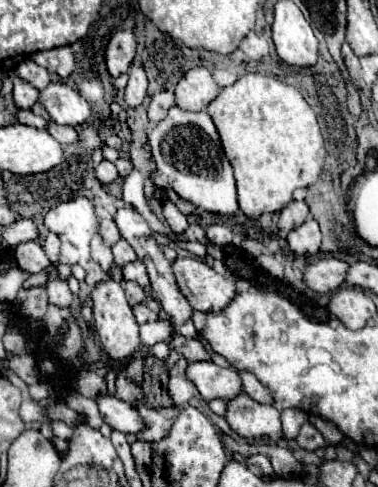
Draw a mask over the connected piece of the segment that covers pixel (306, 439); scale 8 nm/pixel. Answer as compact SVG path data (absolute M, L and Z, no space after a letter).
M307 421L307 423L303 423L303 427L301 427L301 431L299 431L297 443L299 443L303 449L315 451L315 449L319 449L319 447L325 445L325 439L323 439L321 433L317 431L317 427Z

